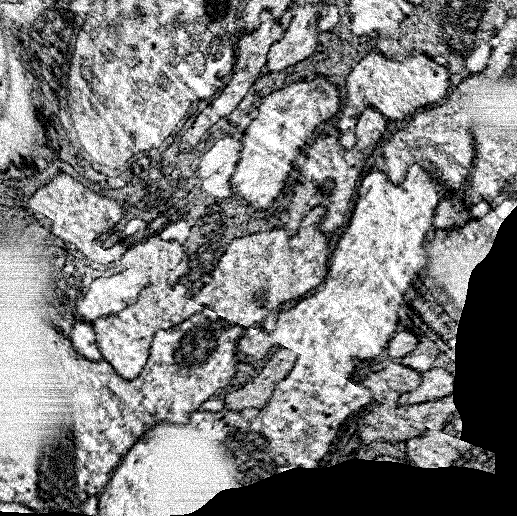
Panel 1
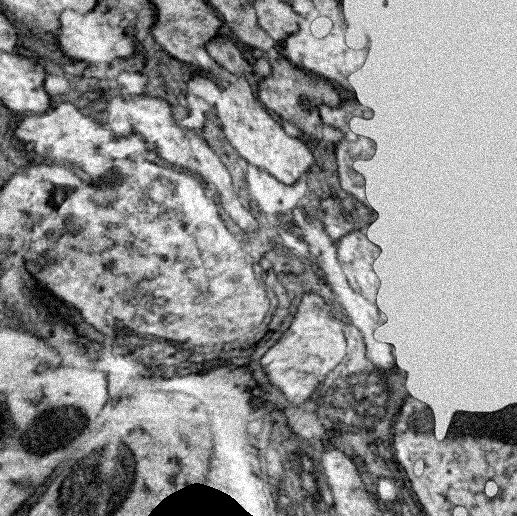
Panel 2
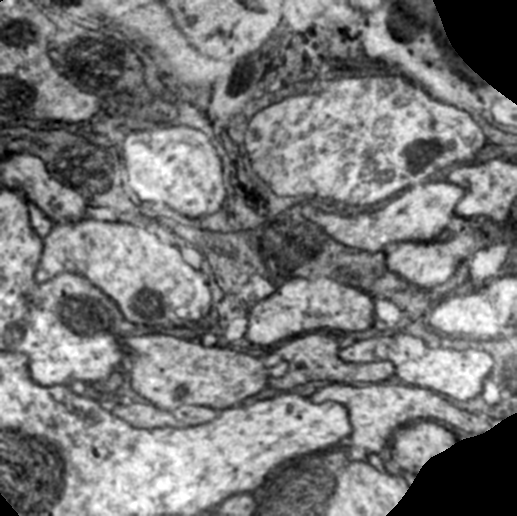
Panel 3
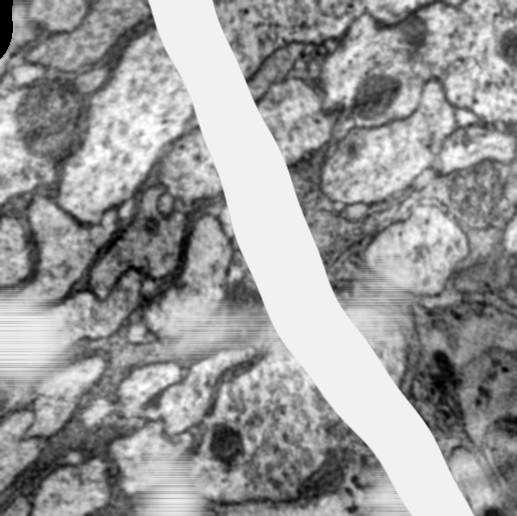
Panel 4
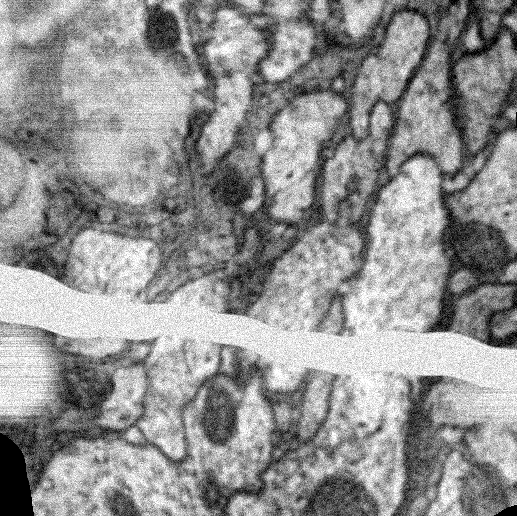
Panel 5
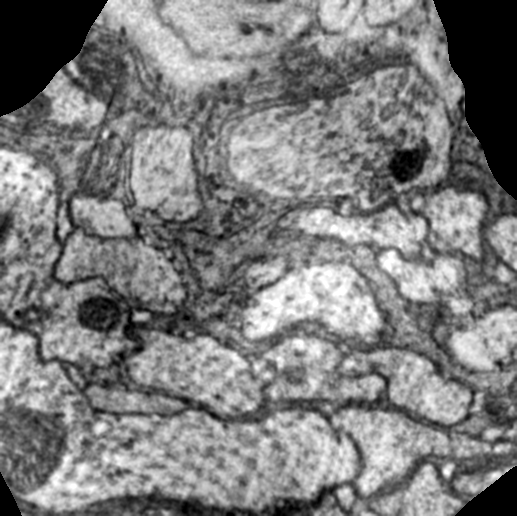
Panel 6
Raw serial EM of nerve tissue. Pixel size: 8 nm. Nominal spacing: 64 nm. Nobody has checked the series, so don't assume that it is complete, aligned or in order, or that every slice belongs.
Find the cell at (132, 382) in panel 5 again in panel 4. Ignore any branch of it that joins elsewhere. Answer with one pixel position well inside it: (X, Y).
(467, 145)

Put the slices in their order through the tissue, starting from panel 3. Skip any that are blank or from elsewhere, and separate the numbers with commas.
3, 4, 5, 6, 1, 2

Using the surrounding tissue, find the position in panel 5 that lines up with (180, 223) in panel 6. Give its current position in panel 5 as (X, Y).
(155, 268)

